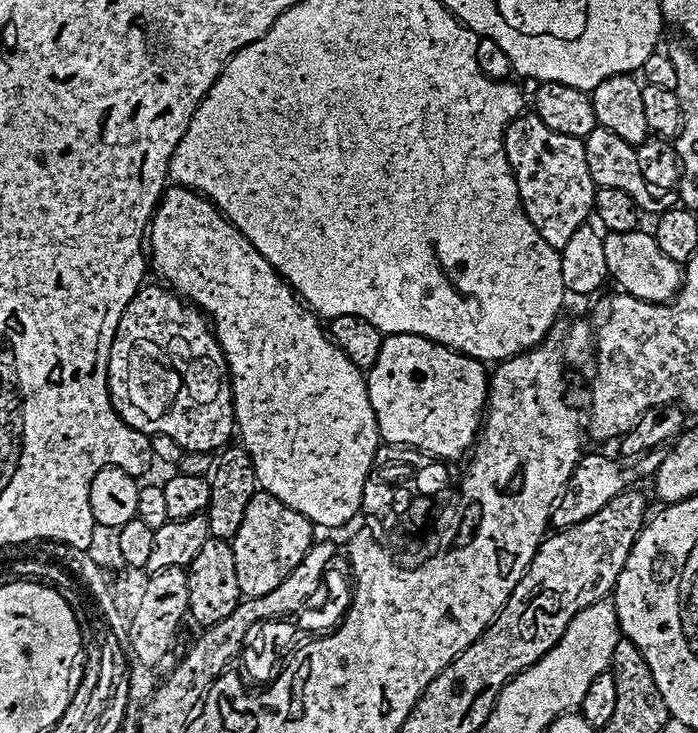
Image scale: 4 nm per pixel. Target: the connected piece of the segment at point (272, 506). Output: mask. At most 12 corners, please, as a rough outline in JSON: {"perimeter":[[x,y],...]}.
{"perimeter":[[268,492],[230,545],[249,597],[282,586],[314,525]]}

